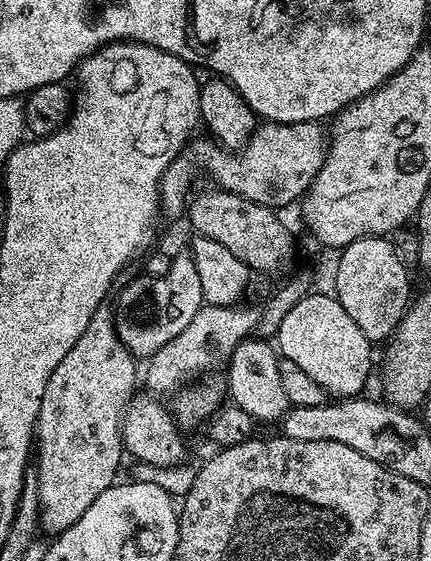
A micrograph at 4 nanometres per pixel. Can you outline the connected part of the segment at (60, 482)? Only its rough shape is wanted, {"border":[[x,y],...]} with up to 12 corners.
{"border":[[104,304],[53,368],[39,525],[68,530],[116,485],[137,359]]}

